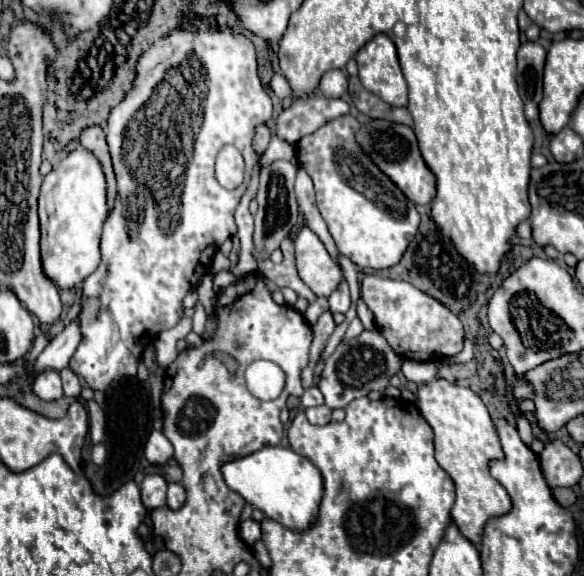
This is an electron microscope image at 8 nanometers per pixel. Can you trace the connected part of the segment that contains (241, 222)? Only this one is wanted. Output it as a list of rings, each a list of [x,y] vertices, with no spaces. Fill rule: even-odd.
[[[258,164],[252,172],[252,182],[242,196],[238,208],[236,208],[236,224],[238,224],[238,240],[242,246],[240,254],[252,254],[252,230],[254,230],[254,218],[248,212],[248,202],[256,196],[256,186],[258,186]]]

